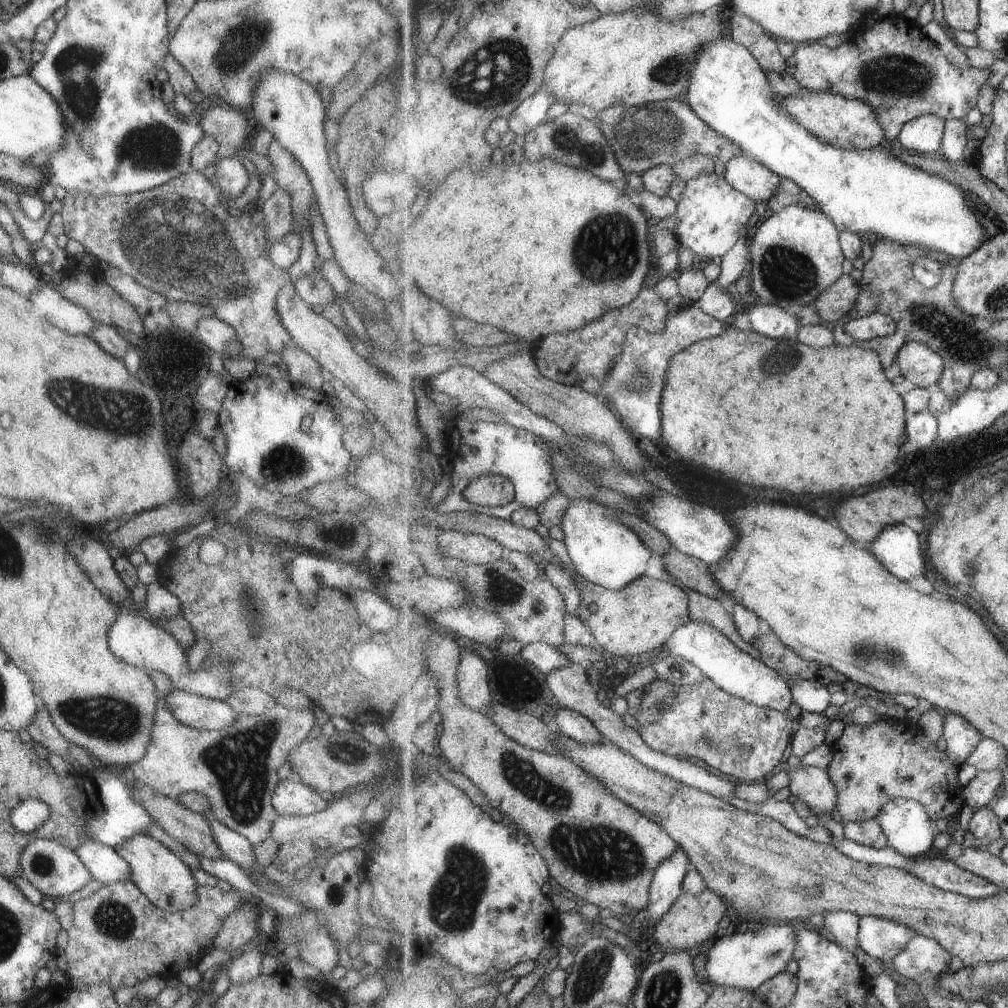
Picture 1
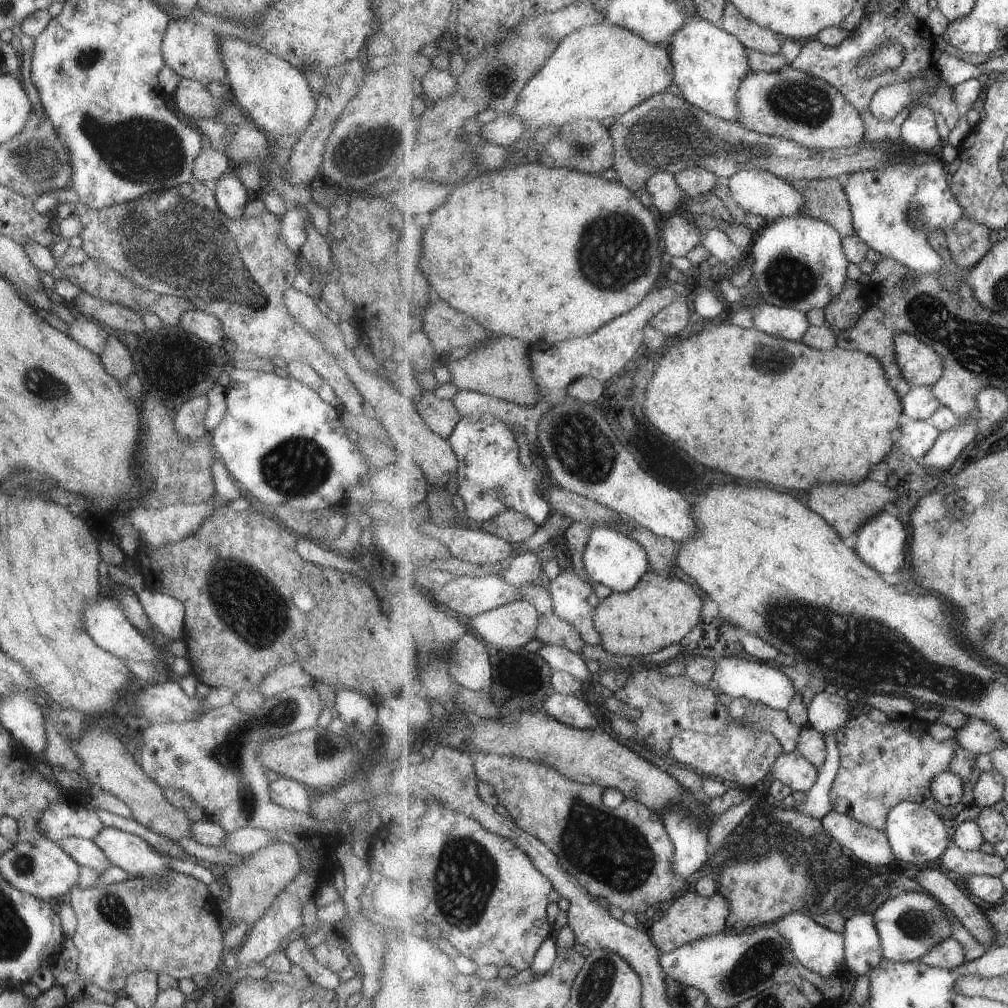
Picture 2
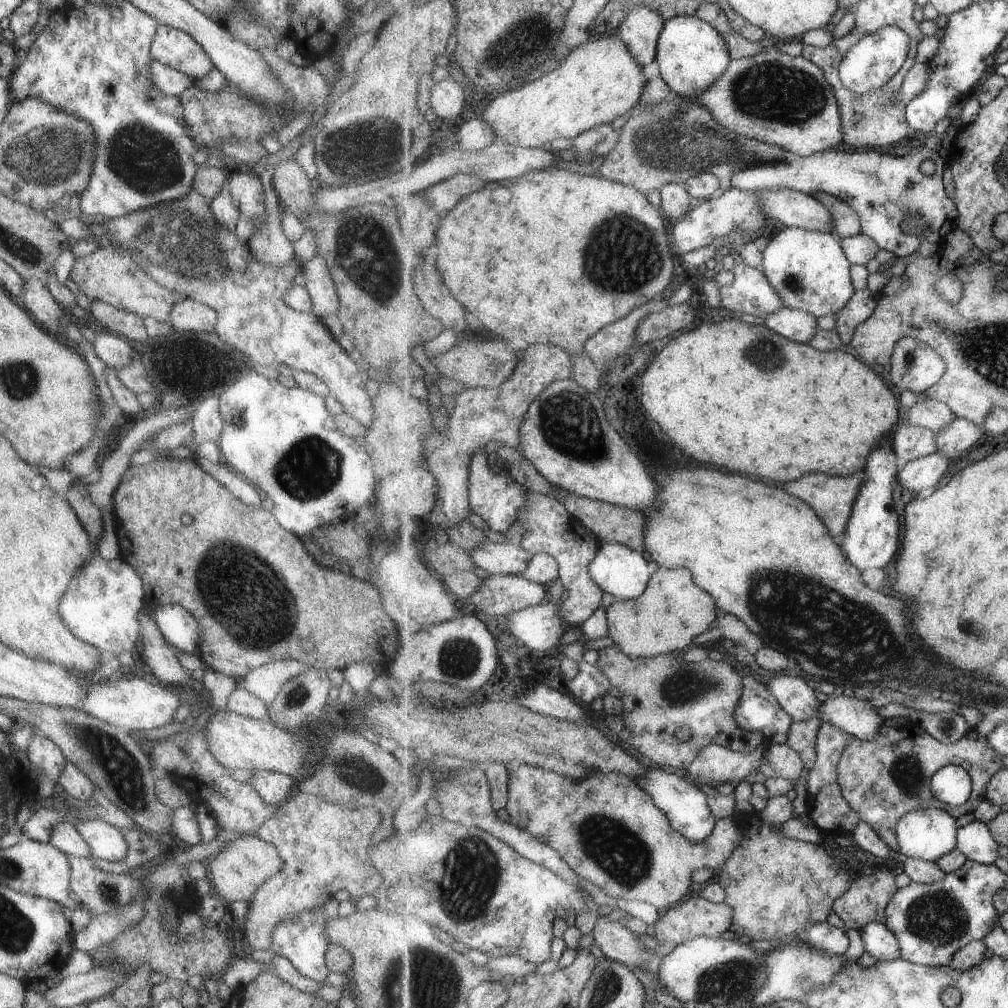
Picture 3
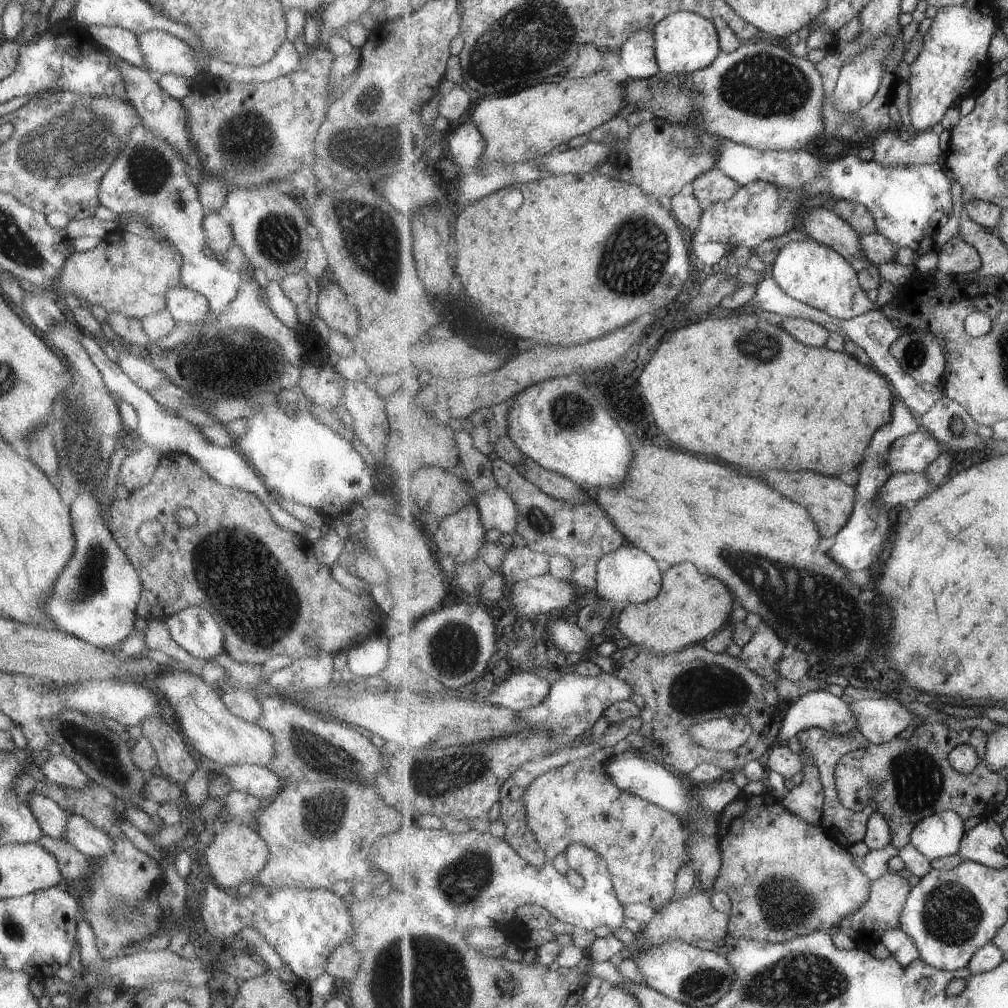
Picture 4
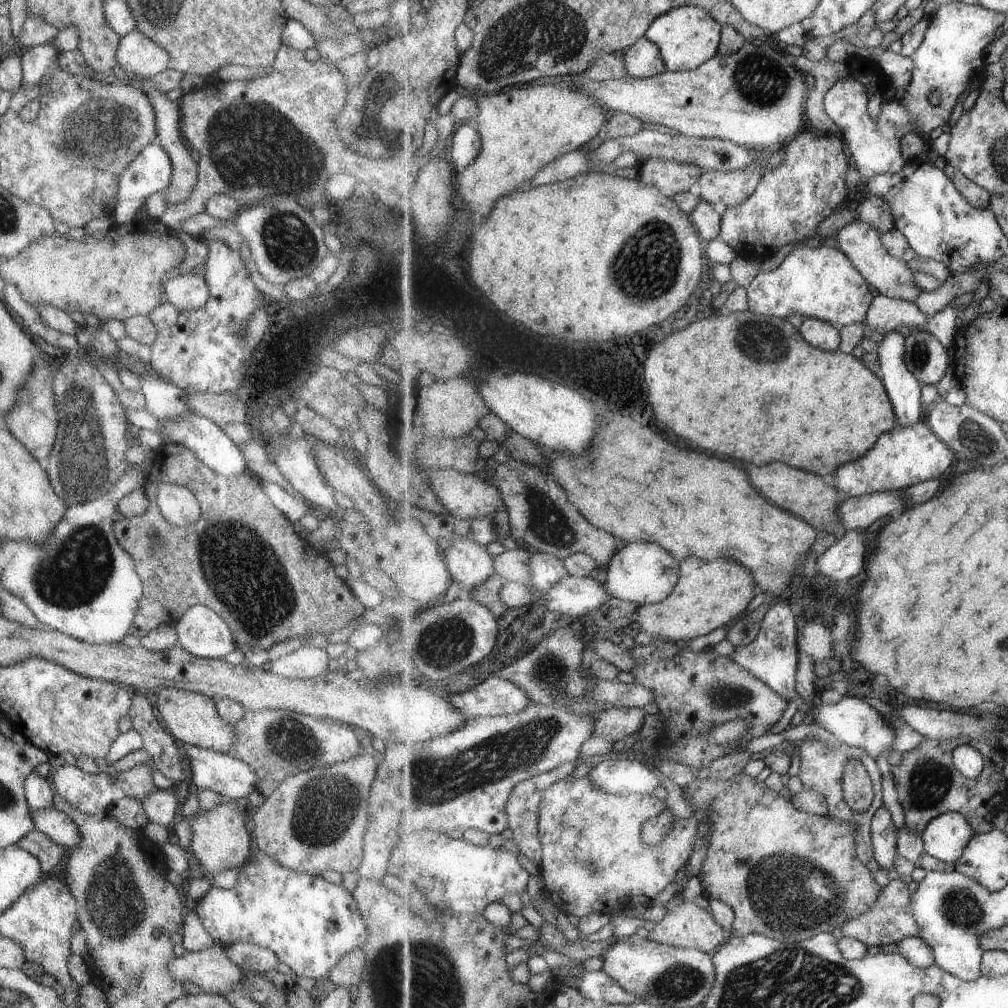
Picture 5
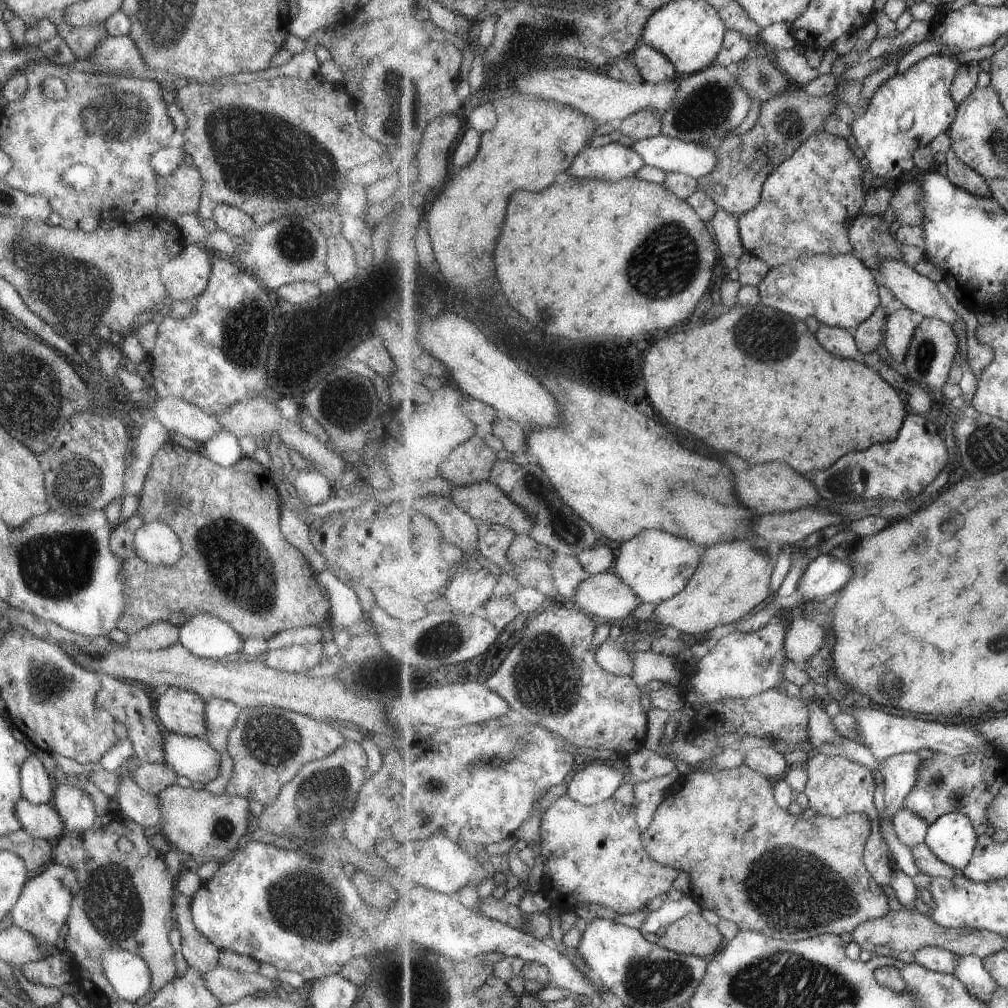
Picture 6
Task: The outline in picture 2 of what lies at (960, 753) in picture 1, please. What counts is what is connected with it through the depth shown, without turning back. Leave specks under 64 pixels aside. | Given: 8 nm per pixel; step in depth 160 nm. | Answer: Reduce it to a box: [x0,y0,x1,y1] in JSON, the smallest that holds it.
[956,720,1007,755]

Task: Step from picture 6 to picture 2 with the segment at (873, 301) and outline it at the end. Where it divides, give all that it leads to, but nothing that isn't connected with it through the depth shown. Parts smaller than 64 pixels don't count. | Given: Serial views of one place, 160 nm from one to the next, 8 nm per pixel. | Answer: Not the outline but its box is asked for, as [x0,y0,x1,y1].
[750,213,850,313]

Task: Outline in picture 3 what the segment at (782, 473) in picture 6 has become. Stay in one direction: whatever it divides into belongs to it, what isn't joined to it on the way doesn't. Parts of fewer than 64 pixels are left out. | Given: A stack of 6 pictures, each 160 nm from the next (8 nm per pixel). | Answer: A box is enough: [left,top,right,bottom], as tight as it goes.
[785,474,864,536]

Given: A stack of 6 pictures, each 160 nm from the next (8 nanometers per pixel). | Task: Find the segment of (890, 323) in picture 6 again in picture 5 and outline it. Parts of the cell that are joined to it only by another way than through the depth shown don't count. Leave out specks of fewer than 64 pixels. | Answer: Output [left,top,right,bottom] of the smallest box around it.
[878,329,923,427]

